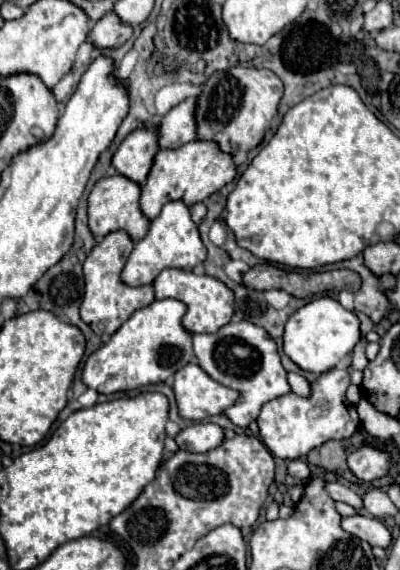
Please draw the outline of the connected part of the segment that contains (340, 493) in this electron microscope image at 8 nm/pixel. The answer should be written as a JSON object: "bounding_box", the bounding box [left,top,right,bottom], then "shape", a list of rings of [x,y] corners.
{"bounding_box":[327,481,363,509],"shape":[[[329,481],[327,491],[329,491],[329,495],[331,495],[335,501],[349,503],[349,505],[355,507],[355,509],[361,509],[361,507],[363,507],[363,499],[361,499],[355,491],[351,491],[351,489],[345,487],[343,483],[339,483],[339,481]]]}

